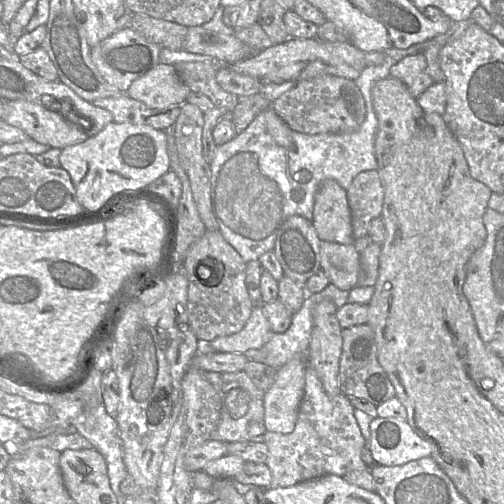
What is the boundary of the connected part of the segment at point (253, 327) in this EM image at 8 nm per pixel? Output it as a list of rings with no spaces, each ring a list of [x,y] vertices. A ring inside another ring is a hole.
[[[254,304],[249,319],[239,332],[210,341],[212,350],[222,353],[245,353],[250,349],[262,348],[272,332],[261,305]]]

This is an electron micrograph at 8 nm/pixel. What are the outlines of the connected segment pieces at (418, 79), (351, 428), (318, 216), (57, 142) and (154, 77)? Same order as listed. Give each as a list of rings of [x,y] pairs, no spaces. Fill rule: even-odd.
[[[423,52],[407,56],[393,64],[390,76],[401,80],[415,98],[420,96],[434,80],[426,73],[427,61]]]
[[[310,366],[305,370],[304,395],[294,430],[288,434],[266,431],[264,442],[268,448],[266,465],[272,474],[270,488],[289,487],[327,474],[344,476],[353,470],[369,469],[361,456],[366,439],[355,419],[350,398],[343,393],[329,396]]]
[[[324,180],[315,194],[312,224],[321,241],[354,243],[347,192],[333,180]]]
[[[14,100],[3,120],[24,131],[28,138],[51,148],[64,149],[84,142],[88,133],[56,111],[28,100]]]
[[[159,63],[134,80],[126,94],[149,108],[162,109],[180,107],[190,92],[174,65]]]

